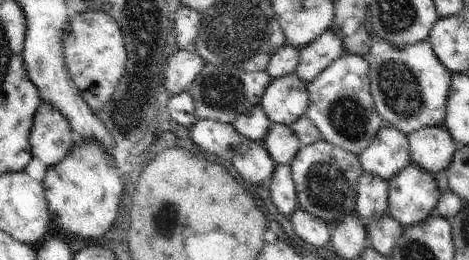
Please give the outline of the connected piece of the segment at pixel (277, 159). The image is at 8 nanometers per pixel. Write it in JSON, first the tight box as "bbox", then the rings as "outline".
{"bbox":[263,123,302,165],"outline":[[[272,123],[263,146],[277,165],[290,164],[297,152],[301,150],[302,144],[291,125]]]}

